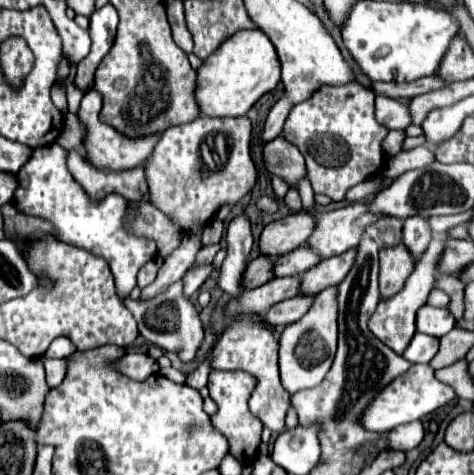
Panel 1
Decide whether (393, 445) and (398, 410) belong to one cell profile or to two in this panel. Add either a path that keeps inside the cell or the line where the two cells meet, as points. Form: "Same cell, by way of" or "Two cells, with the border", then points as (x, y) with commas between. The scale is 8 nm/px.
Two cells, with the border (384, 435), (388, 434), (398, 425), (405, 425), (417, 420), (424, 421)

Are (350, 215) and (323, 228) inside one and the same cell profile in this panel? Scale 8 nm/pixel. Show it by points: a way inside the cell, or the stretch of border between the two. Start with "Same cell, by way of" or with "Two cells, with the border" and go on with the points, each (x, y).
Same cell, by way of (330, 233)

